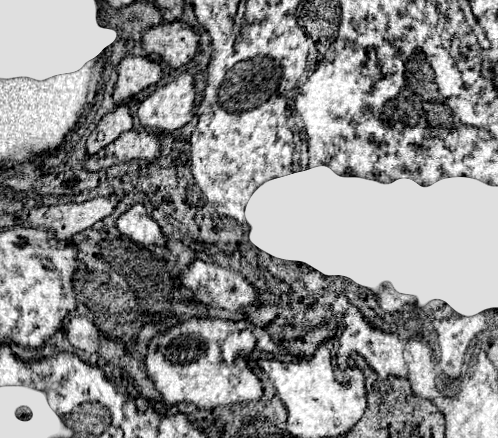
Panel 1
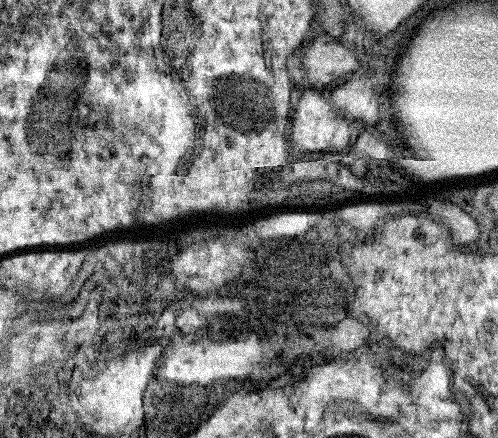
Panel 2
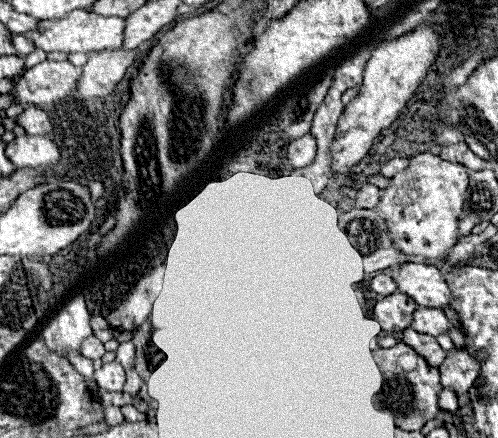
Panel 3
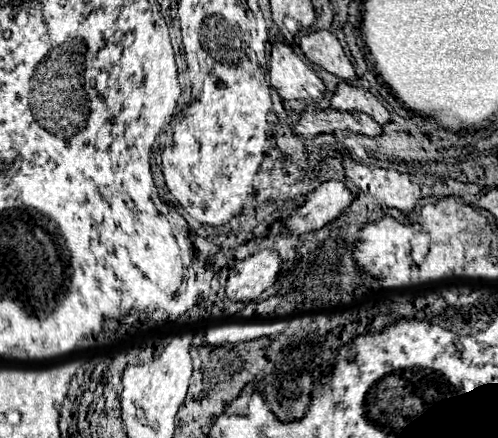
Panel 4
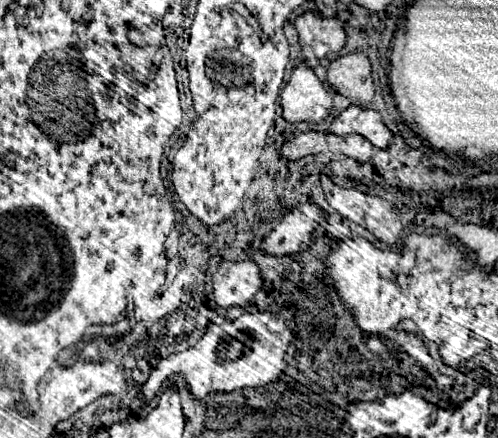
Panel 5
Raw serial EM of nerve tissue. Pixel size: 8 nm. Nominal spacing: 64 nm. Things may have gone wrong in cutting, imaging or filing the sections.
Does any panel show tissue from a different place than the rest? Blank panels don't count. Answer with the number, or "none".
3

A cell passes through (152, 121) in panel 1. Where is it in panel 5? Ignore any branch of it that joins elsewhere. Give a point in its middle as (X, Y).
(302, 102)

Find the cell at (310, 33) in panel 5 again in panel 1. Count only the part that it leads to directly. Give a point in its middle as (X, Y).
(177, 43)

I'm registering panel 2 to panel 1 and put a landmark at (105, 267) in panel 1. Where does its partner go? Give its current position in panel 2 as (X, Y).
(333, 266)

